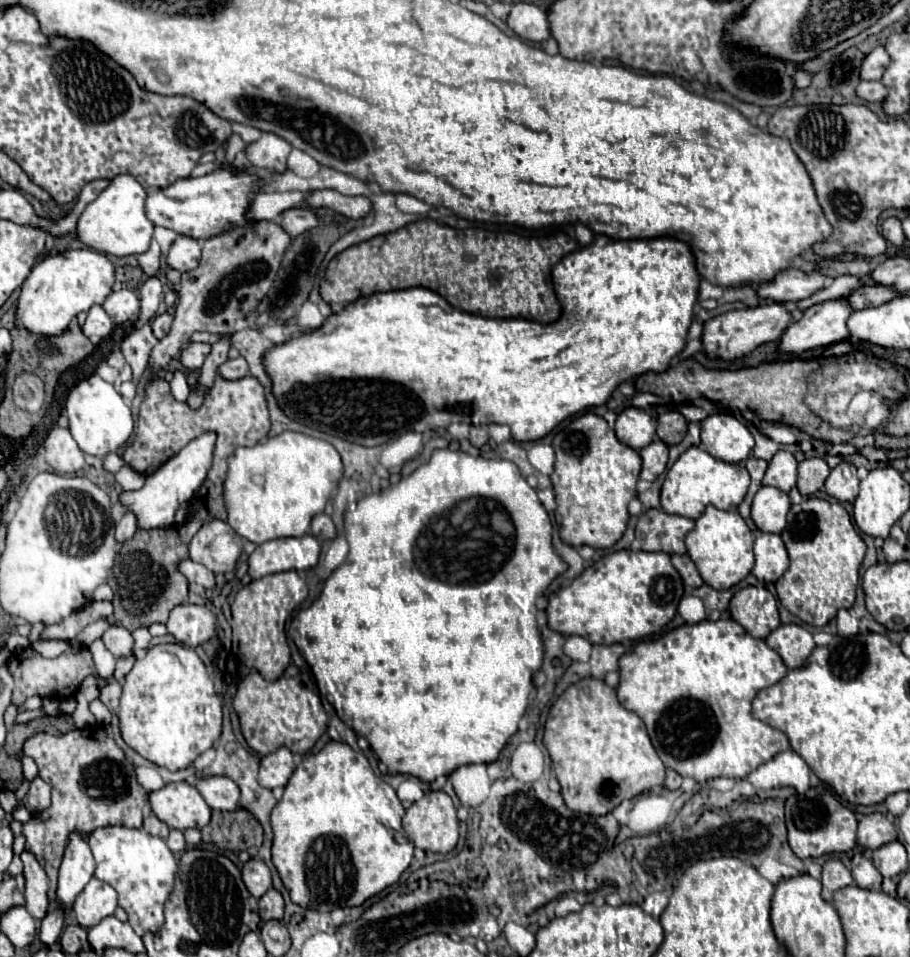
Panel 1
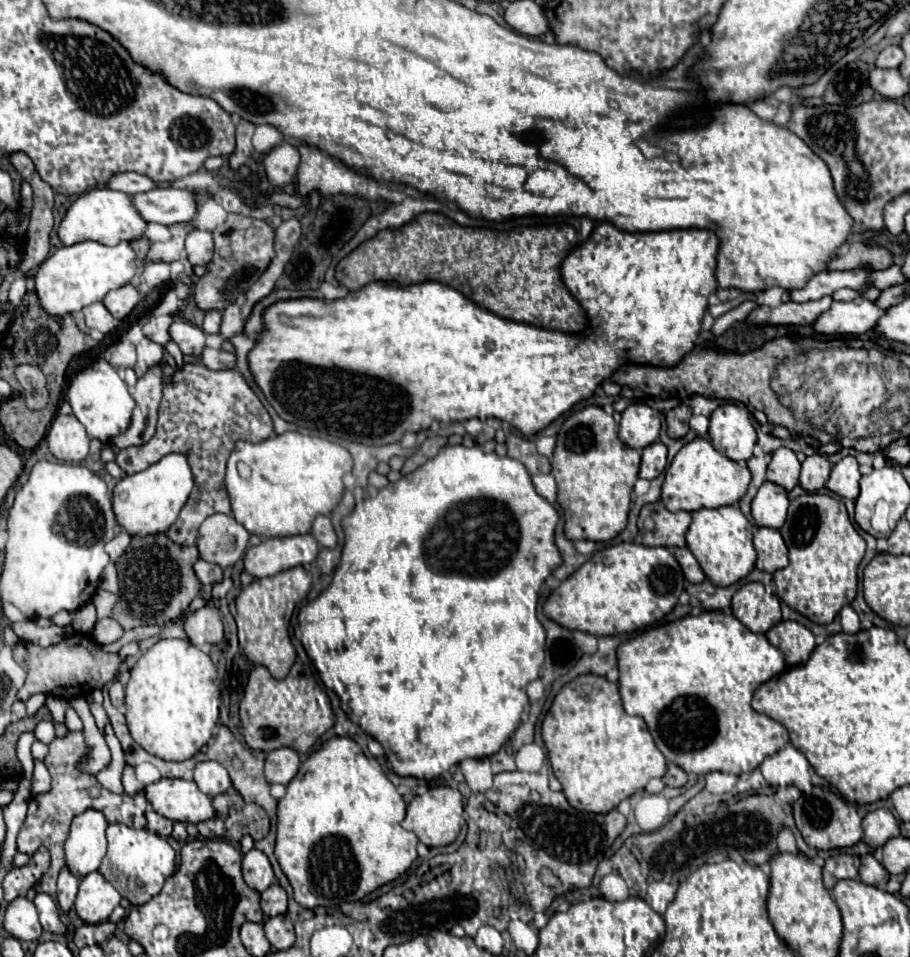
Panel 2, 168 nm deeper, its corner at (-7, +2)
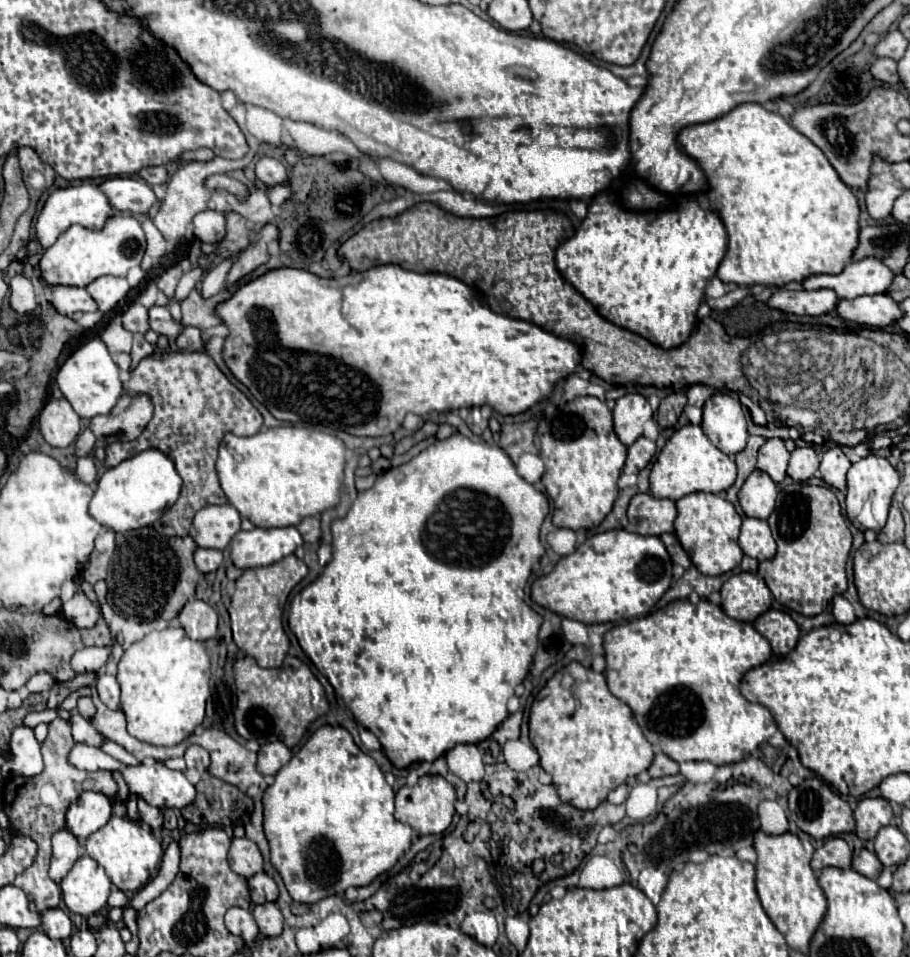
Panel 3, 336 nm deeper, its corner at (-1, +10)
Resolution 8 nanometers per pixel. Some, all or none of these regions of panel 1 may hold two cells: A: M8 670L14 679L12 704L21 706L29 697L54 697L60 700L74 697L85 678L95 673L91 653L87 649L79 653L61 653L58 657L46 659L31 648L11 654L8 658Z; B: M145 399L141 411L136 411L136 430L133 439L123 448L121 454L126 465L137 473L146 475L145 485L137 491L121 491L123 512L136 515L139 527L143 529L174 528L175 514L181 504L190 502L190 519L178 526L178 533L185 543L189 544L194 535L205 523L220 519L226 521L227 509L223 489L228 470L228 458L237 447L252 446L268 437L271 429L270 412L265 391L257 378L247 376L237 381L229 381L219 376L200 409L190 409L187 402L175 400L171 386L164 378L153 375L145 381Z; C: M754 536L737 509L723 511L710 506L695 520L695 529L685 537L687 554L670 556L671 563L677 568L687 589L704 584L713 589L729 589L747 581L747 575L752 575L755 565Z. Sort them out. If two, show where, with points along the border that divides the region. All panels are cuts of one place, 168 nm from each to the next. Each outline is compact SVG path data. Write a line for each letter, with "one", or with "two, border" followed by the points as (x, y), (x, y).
A: one
B: two, border (146, 476), (193, 438), (212, 430), (216, 434), (212, 466), (207, 478), (190, 501)
C: two, border (687, 553), (696, 568), (704, 583)

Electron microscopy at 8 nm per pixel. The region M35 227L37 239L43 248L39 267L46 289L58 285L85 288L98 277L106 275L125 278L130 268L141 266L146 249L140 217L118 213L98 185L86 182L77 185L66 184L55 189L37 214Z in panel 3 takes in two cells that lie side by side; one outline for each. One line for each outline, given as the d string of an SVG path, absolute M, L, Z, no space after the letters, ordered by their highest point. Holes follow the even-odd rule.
M86 182L77 185L66 184L55 189L46 199L42 210L36 216L35 232L43 250L46 250L72 225L81 225L91 231L99 231L110 217L114 217L117 213L117 209L110 204L108 197L98 185Z
M117 213L114 214L114 217L110 217L106 225L99 231L91 231L90 229L86 229L86 227L81 227L81 225L72 225L67 231L64 231L51 247L42 251L42 258L39 261L40 276L42 276L42 279L46 283L46 289L58 285L85 288L92 281L96 281L98 277L106 275L125 278L130 268L141 266L145 249L146 239L141 227L140 217Z

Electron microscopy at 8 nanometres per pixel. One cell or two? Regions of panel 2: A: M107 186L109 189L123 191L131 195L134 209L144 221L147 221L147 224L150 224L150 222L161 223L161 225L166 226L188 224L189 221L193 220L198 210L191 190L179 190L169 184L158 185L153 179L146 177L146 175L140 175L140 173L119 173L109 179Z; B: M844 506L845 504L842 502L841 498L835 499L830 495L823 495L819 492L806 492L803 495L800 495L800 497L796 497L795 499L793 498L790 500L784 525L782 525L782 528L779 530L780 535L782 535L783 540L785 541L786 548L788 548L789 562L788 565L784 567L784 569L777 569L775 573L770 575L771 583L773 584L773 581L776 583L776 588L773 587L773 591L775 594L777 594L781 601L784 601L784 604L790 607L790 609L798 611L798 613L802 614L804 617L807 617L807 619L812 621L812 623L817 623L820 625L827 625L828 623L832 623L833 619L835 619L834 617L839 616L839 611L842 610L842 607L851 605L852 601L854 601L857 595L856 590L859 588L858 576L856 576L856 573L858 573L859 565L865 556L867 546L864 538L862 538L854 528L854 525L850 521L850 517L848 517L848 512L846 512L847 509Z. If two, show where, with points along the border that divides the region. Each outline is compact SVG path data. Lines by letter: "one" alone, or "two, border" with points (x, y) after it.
A: two, border (158, 185), (149, 190), (135, 192), (131, 195)
B: one

